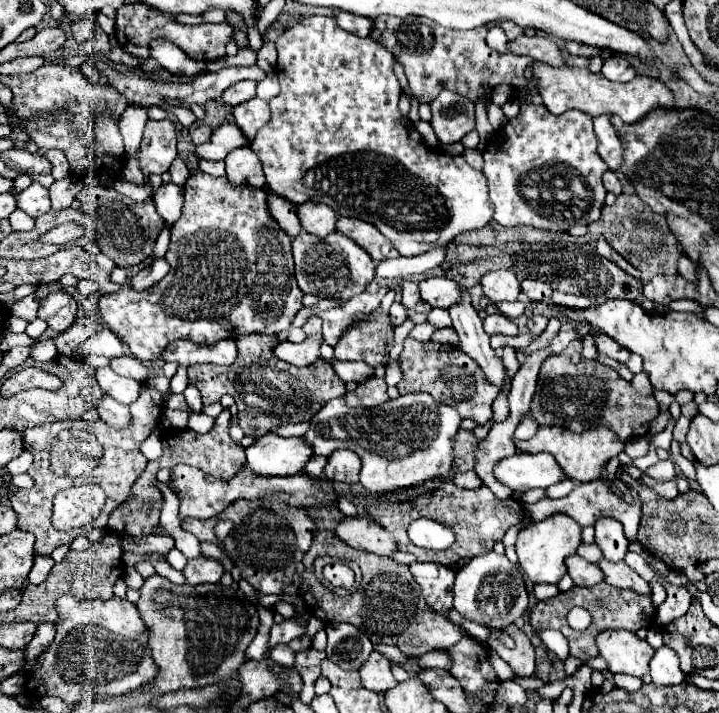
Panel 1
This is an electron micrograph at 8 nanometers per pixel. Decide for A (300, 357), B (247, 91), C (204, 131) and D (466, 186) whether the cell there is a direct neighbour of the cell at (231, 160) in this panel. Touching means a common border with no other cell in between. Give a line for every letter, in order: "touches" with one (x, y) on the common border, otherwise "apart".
A: apart
B: apart
C: apart
D: touches (260, 162)

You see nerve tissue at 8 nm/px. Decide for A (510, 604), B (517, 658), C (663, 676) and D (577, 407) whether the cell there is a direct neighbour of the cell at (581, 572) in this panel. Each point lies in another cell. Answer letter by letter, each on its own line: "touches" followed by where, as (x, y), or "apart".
A: apart
B: apart
C: apart
D: apart

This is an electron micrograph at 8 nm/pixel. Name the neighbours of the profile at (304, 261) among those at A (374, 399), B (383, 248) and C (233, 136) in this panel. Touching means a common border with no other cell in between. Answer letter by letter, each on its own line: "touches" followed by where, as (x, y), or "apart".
A: apart
B: touches (356, 243)
C: apart

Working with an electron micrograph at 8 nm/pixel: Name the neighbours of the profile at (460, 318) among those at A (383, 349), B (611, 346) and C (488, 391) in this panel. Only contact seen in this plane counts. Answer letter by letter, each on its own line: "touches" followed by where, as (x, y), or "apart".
A: apart
B: apart
C: touches (484, 372)

